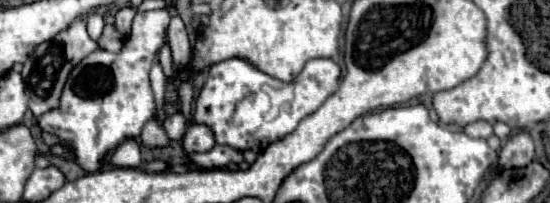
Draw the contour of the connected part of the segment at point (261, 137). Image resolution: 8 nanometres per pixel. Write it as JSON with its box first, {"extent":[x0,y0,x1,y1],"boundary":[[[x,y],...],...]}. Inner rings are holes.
{"extent":[195,58,341,152],"boundary":[[[239,58],[223,60],[209,68],[209,78],[195,102],[195,122],[209,126],[217,144],[263,152],[271,142],[291,134],[301,118],[313,114],[337,90],[339,74],[341,68],[331,58],[309,60],[291,82],[271,78]]]}

